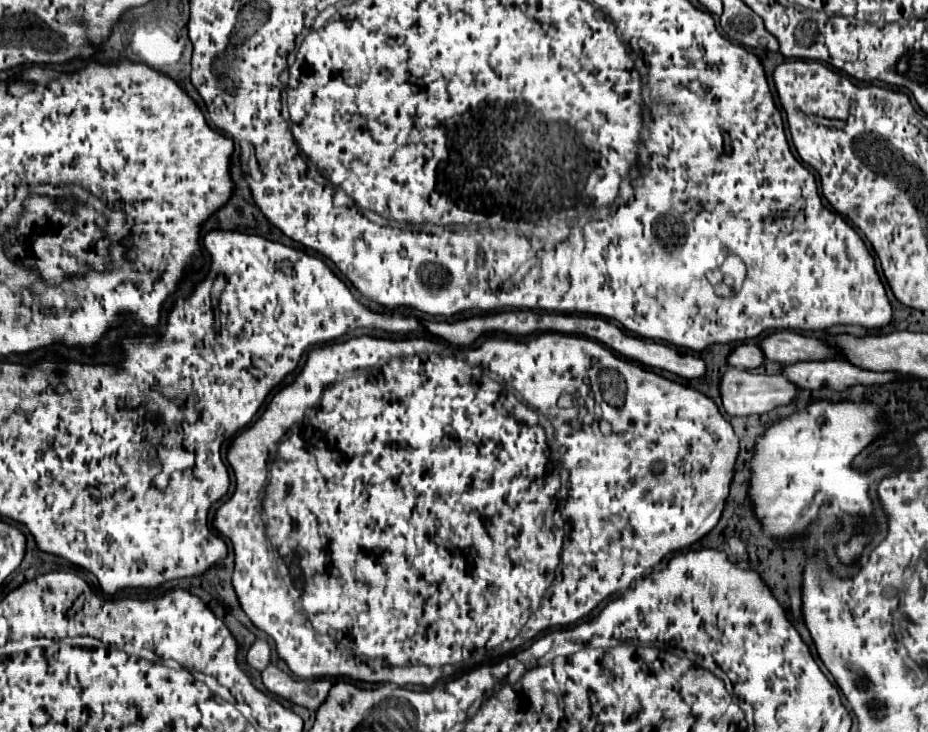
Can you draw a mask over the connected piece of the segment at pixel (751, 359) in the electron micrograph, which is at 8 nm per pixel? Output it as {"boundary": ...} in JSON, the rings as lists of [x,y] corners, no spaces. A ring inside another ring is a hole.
{"boundary":[[[744,343],[730,351],[728,365],[738,369],[756,369],[764,363],[764,355],[756,343]]]}

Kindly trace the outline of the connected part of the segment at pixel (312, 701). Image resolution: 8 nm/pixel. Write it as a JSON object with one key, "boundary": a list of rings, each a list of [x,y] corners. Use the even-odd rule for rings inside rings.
{"boundary":[[[268,665],[262,671],[262,683],[270,693],[280,695],[280,697],[284,697],[296,705],[302,705],[306,709],[312,709],[312,711],[316,711],[324,703],[324,699],[328,697],[328,691],[332,687],[332,683],[328,679],[290,677],[276,665]]]}

